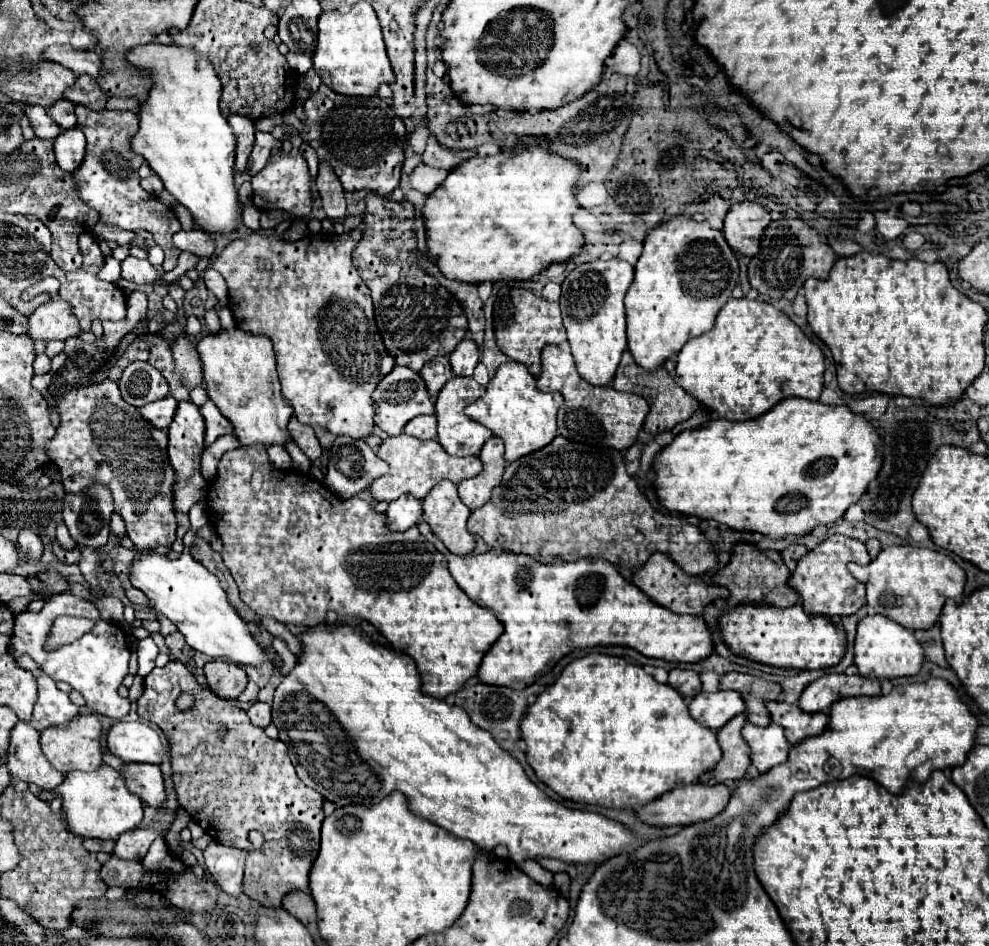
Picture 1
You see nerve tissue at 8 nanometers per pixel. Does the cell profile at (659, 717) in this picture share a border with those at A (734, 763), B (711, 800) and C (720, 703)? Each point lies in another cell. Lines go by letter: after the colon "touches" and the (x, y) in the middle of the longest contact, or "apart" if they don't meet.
A: touches (719, 759)
B: touches (666, 792)
C: touches (698, 720)

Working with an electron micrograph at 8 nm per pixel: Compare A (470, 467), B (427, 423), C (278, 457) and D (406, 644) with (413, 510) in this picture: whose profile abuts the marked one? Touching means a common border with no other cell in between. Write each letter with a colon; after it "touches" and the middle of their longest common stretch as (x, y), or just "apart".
A: touches (409, 494)
B: apart
C: apart
D: touches (395, 529)

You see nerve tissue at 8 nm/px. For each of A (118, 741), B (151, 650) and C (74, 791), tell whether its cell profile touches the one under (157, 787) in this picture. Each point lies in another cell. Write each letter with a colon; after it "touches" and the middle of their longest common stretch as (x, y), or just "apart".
A: touches (143, 763)
B: apart
C: touches (130, 790)

